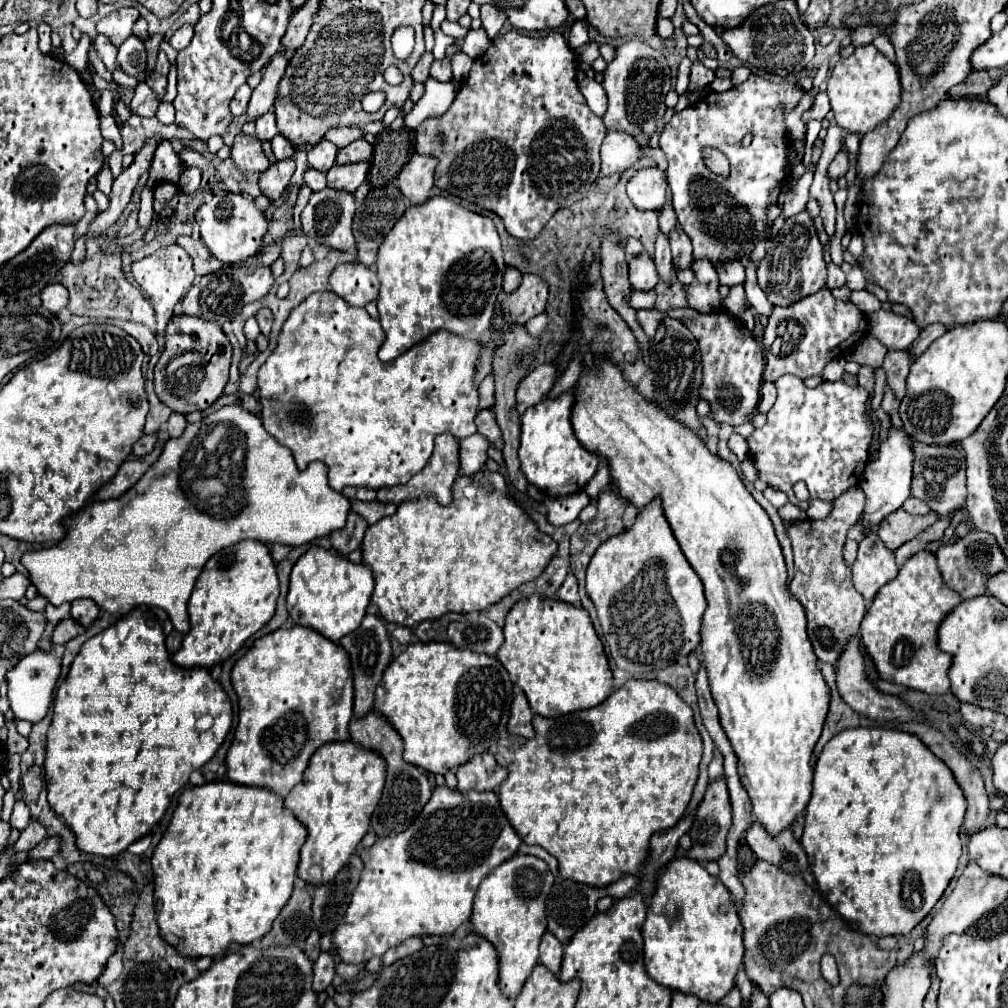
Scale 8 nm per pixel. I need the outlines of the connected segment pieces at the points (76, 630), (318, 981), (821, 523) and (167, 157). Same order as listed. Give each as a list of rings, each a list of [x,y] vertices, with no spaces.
[[[65,618],[55,626],[55,630],[51,634],[51,642],[53,644],[67,644],[69,640],[73,640],[75,636],[79,636],[83,632],[85,632],[85,628],[81,624],[77,624],[73,618]]]
[[[323,952],[313,964],[313,990],[321,994],[335,976],[335,962],[329,952]]]
[[[859,486],[849,488],[841,498],[833,500],[833,512],[825,520],[801,520],[787,528],[787,536],[795,554],[795,576],[789,584],[791,594],[807,612],[807,634],[821,662],[835,664],[847,638],[859,634],[859,624],[865,616],[865,600],[851,582],[851,568],[843,562],[843,544],[847,530],[859,520],[865,508],[865,494]]]
[[[165,140],[155,150],[155,156],[153,156],[153,162],[151,162],[151,168],[149,168],[147,186],[149,188],[155,188],[157,184],[163,184],[163,182],[177,184],[181,172],[183,172],[183,164],[181,164],[179,156],[173,150],[171,142]]]

